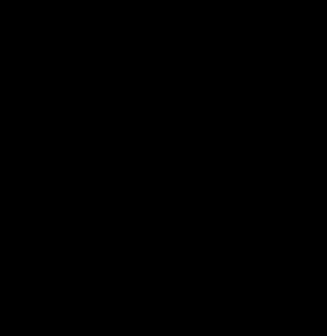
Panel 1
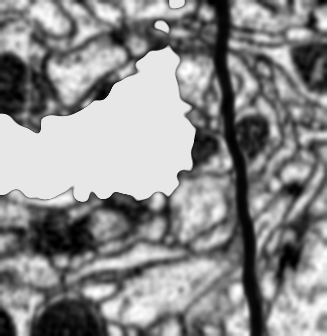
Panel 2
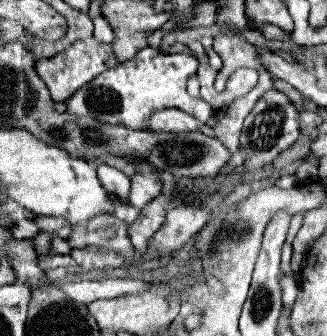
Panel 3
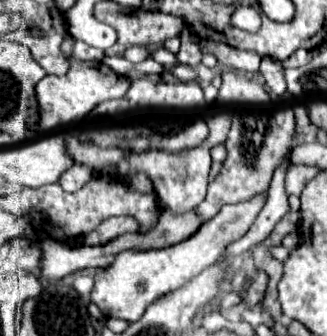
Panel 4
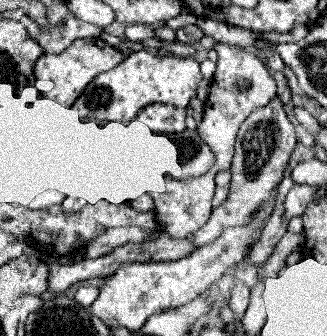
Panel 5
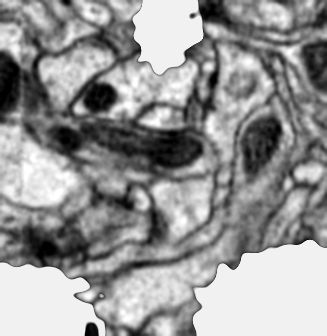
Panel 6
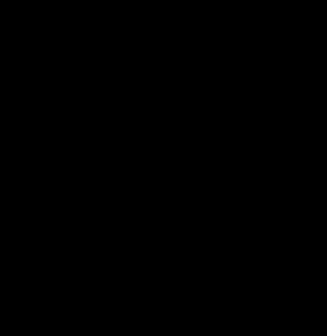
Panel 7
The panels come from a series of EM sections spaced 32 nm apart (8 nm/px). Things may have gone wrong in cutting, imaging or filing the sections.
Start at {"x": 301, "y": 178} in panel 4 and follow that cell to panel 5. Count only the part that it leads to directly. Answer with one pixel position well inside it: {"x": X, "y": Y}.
{"x": 300, "y": 196}

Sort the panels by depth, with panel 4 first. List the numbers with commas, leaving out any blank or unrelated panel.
4, 5, 6, 2, 3

